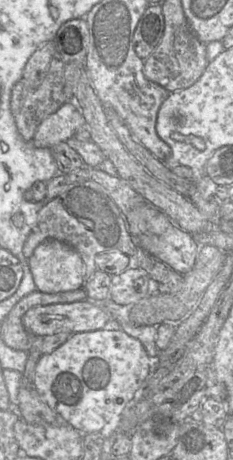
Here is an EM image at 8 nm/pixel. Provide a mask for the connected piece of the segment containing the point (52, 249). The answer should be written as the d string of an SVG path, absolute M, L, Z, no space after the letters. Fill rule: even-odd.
M47 239L28 259L37 290L44 293L73 291L84 287L84 263L72 247Z

